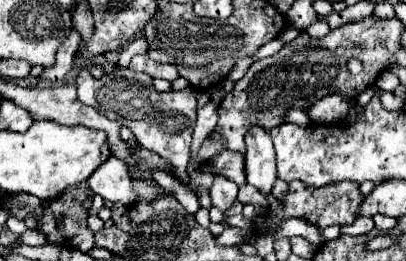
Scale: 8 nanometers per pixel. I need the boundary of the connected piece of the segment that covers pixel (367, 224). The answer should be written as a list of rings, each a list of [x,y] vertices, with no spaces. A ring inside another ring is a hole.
[[[358,217],[357,221],[351,225],[351,227],[345,227],[343,233],[349,233],[349,235],[365,235],[374,228],[374,222],[372,217]]]

